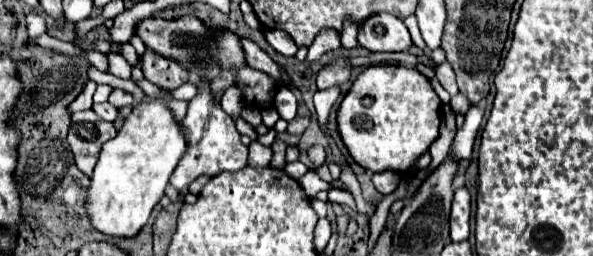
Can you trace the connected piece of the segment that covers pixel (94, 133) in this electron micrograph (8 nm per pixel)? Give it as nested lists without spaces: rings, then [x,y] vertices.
[[[82,110],[72,114],[68,144],[80,172],[92,176],[102,144],[114,136],[116,136],[114,124],[98,118],[92,110]]]

